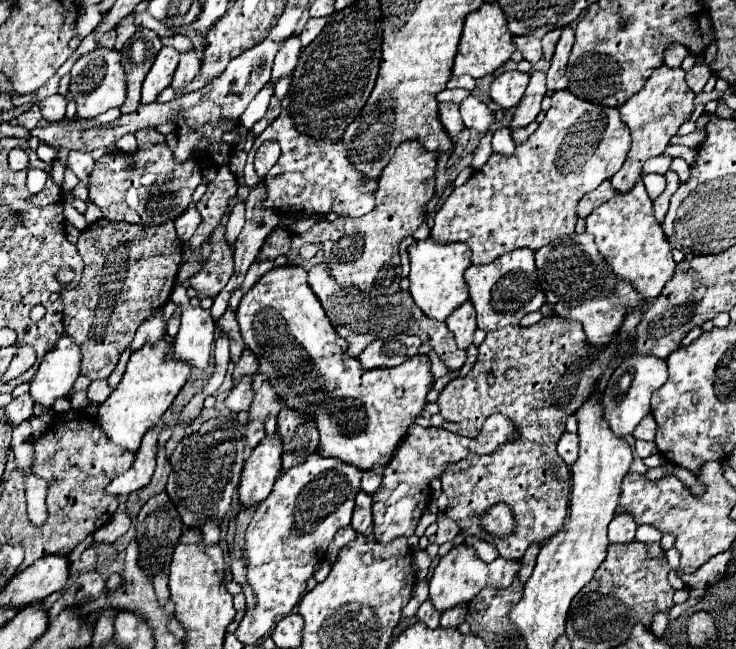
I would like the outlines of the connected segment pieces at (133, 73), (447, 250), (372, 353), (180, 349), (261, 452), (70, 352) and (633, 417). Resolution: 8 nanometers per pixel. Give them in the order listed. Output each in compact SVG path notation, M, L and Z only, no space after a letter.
M138 28L134 36L122 48L122 64L128 78L128 98L120 108L122 114L132 114L140 106L140 88L152 68L158 52L162 50L162 40L148 28Z
M428 238L422 242L414 242L408 248L410 254L410 294L418 308L434 320L446 320L460 304L468 300L468 284L464 280L464 272L470 266L470 248L462 242L446 242L438 244Z
M398 334L394 340L376 340L372 342L362 354L360 354L360 364L364 370L374 370L374 368L394 368L404 364L408 358L416 356L420 348L420 338L418 336L406 336Z
M181 285L174 287L170 300L182 308L180 332L174 338L174 358L204 370L214 344L214 318L210 310L191 306L187 289Z
M266 436L250 454L240 478L240 504L256 506L272 492L274 482L282 474L282 438Z
M64 334L56 348L44 356L36 376L32 378L30 394L34 402L50 408L56 398L68 396L80 376L80 362L82 352L78 344Z
M634 356L626 358L612 374L604 394L602 394L602 404L606 408L608 424L612 424L616 436L628 436L634 432L638 422L650 412L650 398L652 392L656 392L662 384L668 380L668 368L666 360L654 358L654 356Z

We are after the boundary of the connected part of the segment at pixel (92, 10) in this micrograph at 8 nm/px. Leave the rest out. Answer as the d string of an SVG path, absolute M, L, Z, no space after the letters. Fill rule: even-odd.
M90 5L87 8L82 9L78 16L78 20L76 21L78 35L70 40L69 46L78 47L81 40L95 30L101 21L101 18L102 13L99 11L97 5Z

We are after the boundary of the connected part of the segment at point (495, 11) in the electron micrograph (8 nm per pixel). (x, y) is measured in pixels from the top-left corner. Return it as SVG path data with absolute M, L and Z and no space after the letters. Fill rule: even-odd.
M482 4L478 10L466 16L464 32L454 62L454 76L470 74L472 78L478 80L482 76L492 74L496 68L508 62L514 52L516 52L516 44L512 42L512 34L508 30L506 18L502 16L502 8L498 8L498 4Z

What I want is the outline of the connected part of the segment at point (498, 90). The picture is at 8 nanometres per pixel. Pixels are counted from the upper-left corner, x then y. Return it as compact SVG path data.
M512 70L512 72L504 72L500 74L492 86L490 86L490 94L492 94L492 102L500 108L514 108L530 82L530 74L524 74L520 70Z

